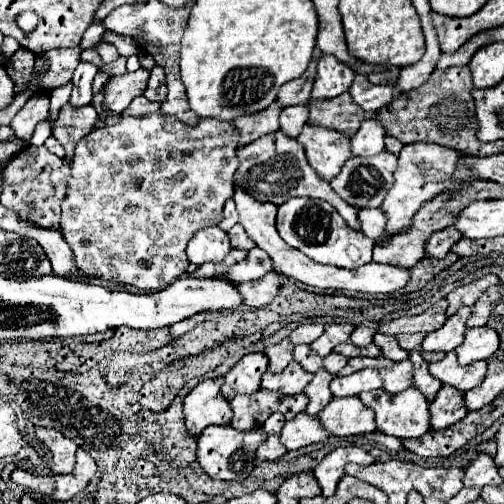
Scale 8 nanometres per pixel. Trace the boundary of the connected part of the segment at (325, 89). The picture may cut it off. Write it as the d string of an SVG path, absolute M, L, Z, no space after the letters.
M322 54L318 58L318 72L312 88L312 98L322 100L348 92L352 80L354 80L354 70L348 64L340 62L332 54Z

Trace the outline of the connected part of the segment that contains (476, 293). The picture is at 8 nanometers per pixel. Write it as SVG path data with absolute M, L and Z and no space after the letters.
M488 274L480 280L474 280L466 286L460 286L456 288L454 292L450 292L446 298L448 298L448 310L446 310L446 316L454 316L456 310L460 306L474 306L476 300L484 294L484 290L488 290L488 286L492 284L498 284L498 276L494 274Z

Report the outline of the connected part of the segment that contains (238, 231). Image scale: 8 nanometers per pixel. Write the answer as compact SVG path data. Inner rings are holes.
M236 224L230 232L230 242L232 242L232 248L238 248L238 250L250 250L254 248L254 240L244 232L244 228L240 224Z

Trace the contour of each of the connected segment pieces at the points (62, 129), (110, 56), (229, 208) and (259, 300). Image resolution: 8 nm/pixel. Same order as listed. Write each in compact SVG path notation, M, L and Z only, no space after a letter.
M68 104L62 106L52 134L64 146L64 150L66 150L64 160L66 162L72 162L76 140L82 140L84 136L88 136L94 130L96 120L98 120L98 114L92 106L84 106L80 110L72 110Z
M100 42L98 44L98 54L100 54L100 58L102 58L104 64L114 62L118 58L118 50L112 44L106 44L106 42Z
M230 198L230 200L226 202L226 206L224 206L224 218L222 218L222 222L220 222L218 226L220 226L224 232L228 232L236 222L238 222L238 212L236 212L234 200Z
M272 270L264 278L240 284L240 294L244 294L244 304L250 308L268 306L276 298L276 294L282 286L282 278L284 276L280 272Z

